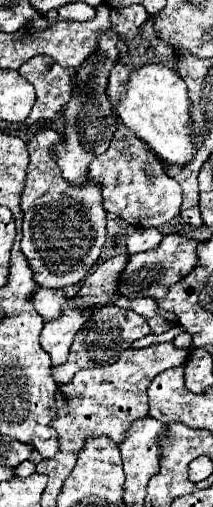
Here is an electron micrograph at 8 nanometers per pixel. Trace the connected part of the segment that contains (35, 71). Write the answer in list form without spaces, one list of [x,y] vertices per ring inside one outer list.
[[[36,55],[26,61],[18,73],[36,87],[36,103],[24,125],[32,125],[40,119],[54,119],[64,113],[76,87],[76,77],[70,69],[54,63],[48,55]]]

